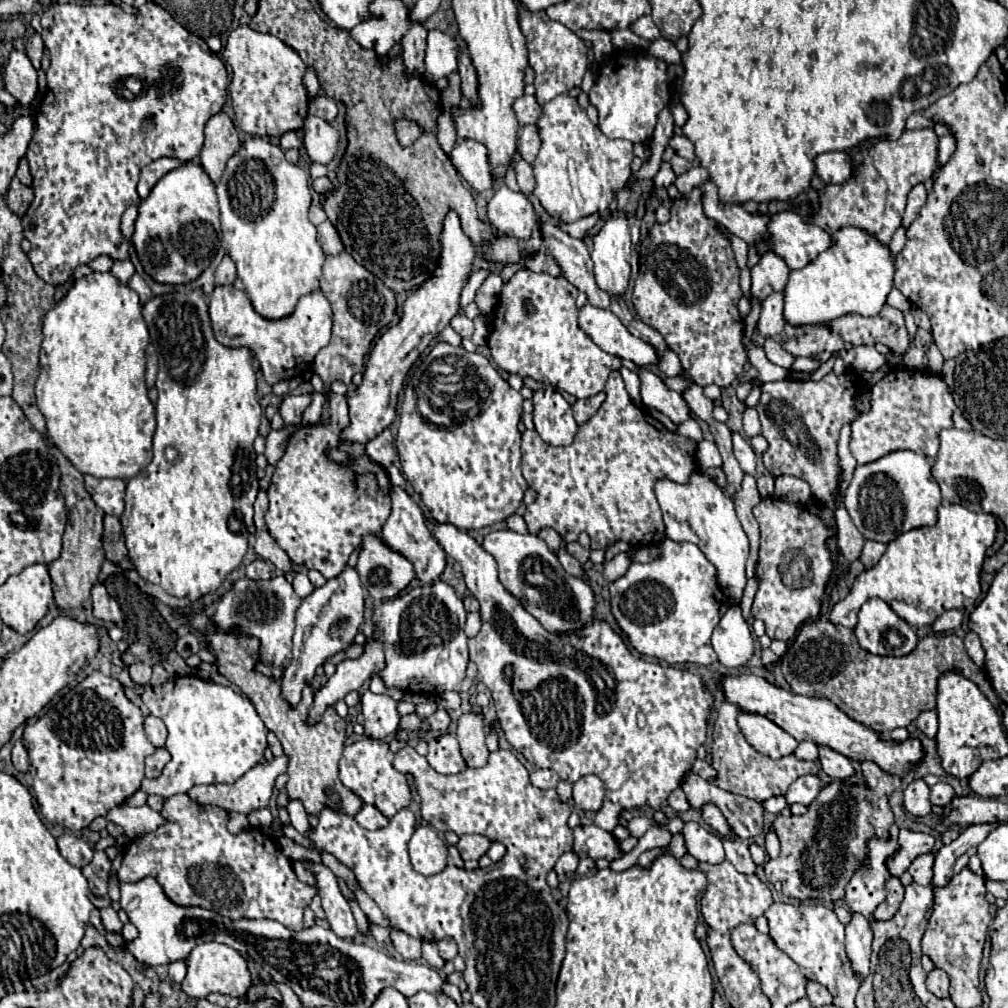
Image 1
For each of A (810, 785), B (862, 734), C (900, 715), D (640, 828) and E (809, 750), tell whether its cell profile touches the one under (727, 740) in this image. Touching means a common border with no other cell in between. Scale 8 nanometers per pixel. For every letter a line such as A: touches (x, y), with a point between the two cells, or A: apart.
A: touches (798, 777)
B: touches (733, 703)
C: apart
D: apart
E: touches (802, 759)

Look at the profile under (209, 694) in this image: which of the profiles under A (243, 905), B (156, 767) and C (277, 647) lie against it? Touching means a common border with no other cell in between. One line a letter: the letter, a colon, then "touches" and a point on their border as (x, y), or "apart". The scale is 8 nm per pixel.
A: touches (175, 794)
B: touches (163, 766)
C: apart

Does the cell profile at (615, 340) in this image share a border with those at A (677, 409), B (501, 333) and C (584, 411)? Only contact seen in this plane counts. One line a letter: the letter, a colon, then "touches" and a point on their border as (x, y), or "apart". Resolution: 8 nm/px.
A: touches (632, 362)
B: touches (593, 340)
C: apart

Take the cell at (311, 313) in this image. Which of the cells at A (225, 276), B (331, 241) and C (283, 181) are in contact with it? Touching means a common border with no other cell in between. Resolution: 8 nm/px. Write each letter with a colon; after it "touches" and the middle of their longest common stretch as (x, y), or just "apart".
A: touches (223, 285)
B: apart
C: touches (275, 319)

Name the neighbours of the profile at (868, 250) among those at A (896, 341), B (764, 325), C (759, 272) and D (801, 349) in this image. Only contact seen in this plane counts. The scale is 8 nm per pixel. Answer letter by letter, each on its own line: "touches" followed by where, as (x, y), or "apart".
A: touches (856, 313)
B: touches (782, 307)
C: touches (786, 281)
D: touches (814, 325)

